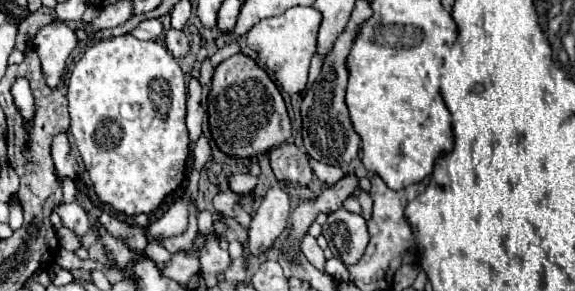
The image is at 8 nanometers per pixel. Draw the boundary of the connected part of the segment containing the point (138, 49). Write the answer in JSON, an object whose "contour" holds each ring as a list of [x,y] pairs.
{"contour":[[[126,33],[94,43],[76,63],[68,81],[70,135],[78,145],[98,197],[126,215],[154,211],[186,175],[186,85],[184,73],[168,49],[158,41],[140,41]]]}

